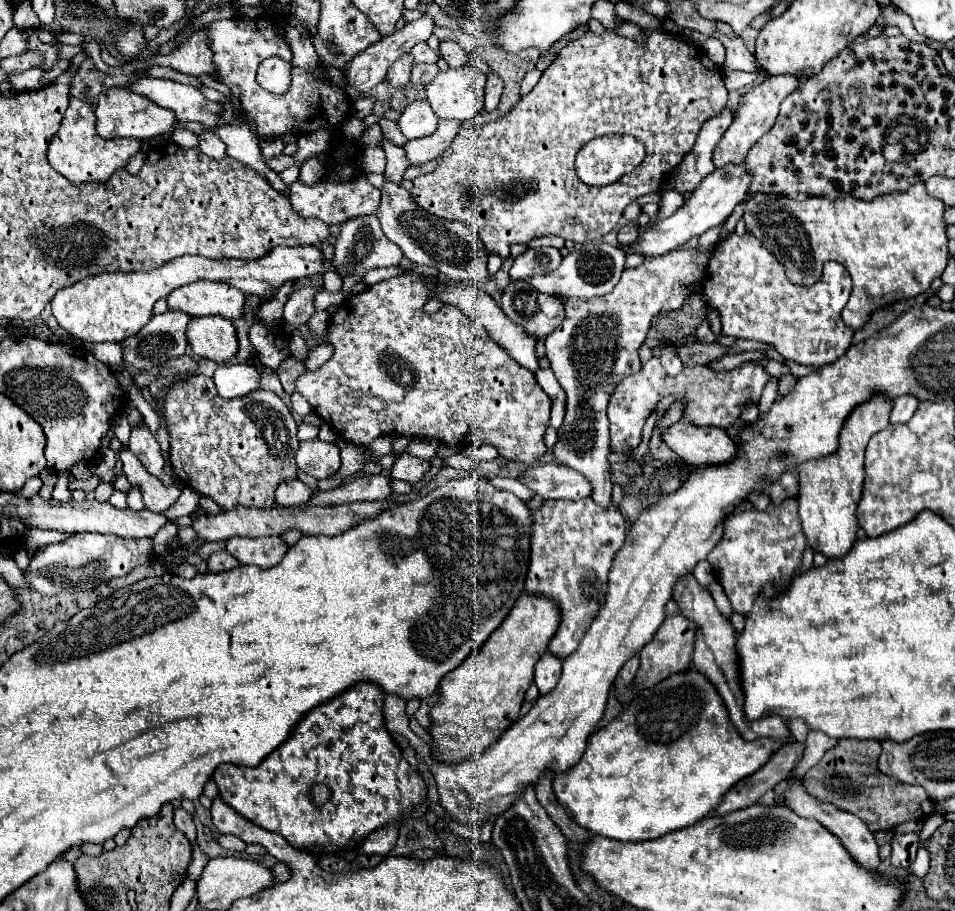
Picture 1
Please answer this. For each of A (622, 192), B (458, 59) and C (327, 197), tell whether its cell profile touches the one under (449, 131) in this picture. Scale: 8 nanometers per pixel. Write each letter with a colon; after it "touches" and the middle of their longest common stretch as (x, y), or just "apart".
A: touches (452, 142)
B: apart
C: apart

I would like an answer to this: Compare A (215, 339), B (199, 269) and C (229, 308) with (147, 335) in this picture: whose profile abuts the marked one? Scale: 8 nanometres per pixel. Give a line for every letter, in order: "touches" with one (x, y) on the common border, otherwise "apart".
A: touches (185, 331)
B: touches (138, 330)
C: touches (180, 311)

